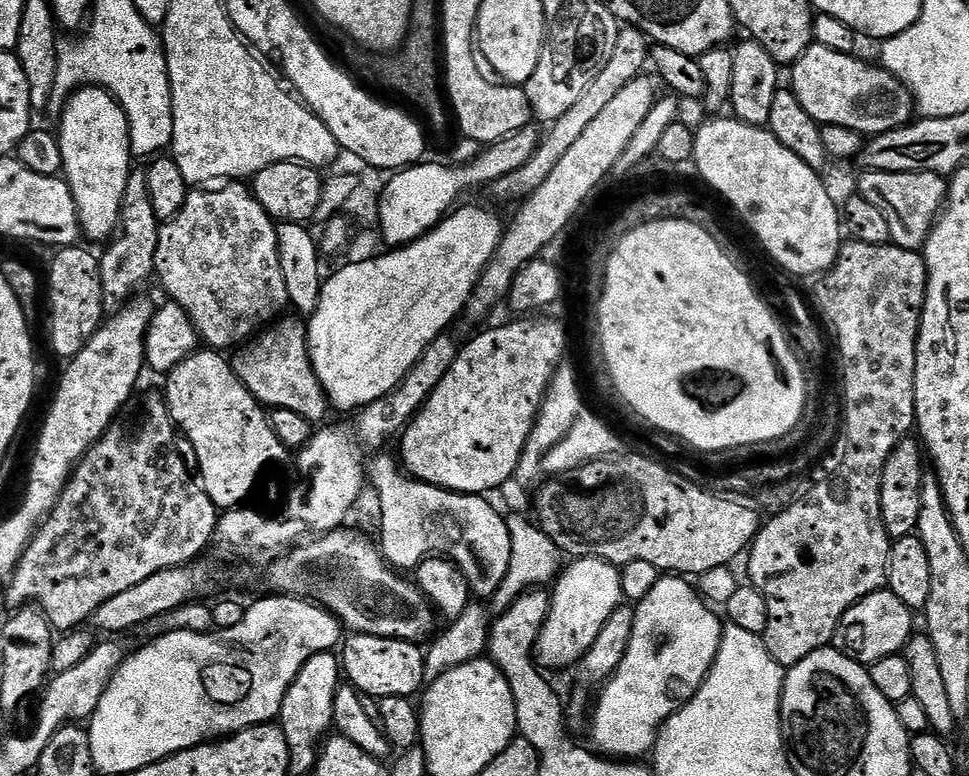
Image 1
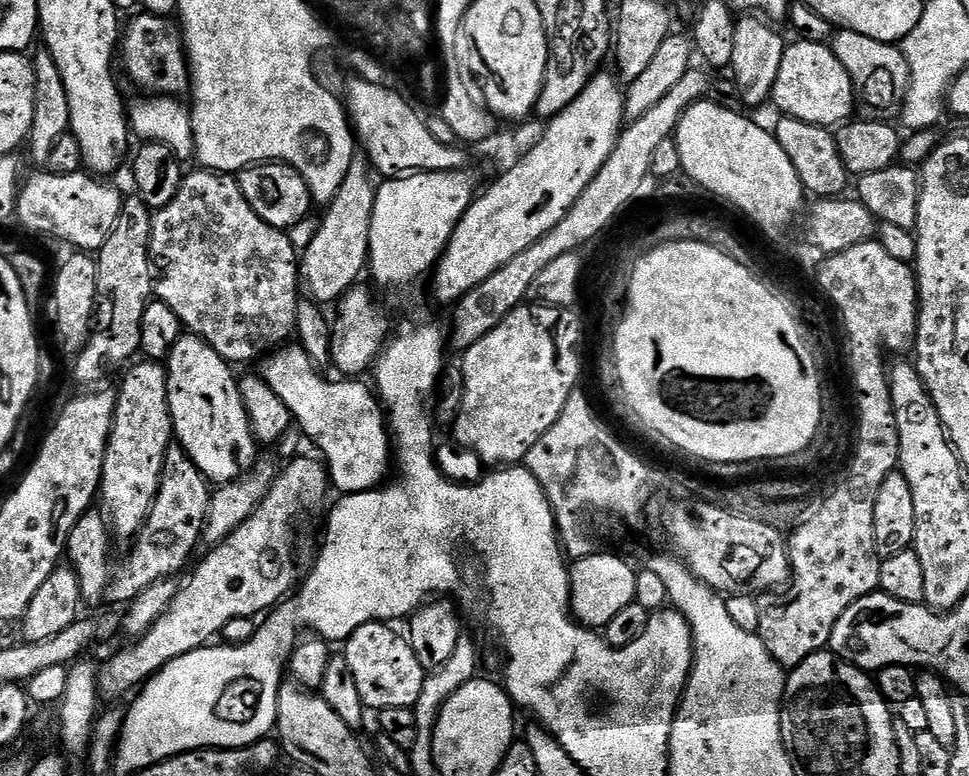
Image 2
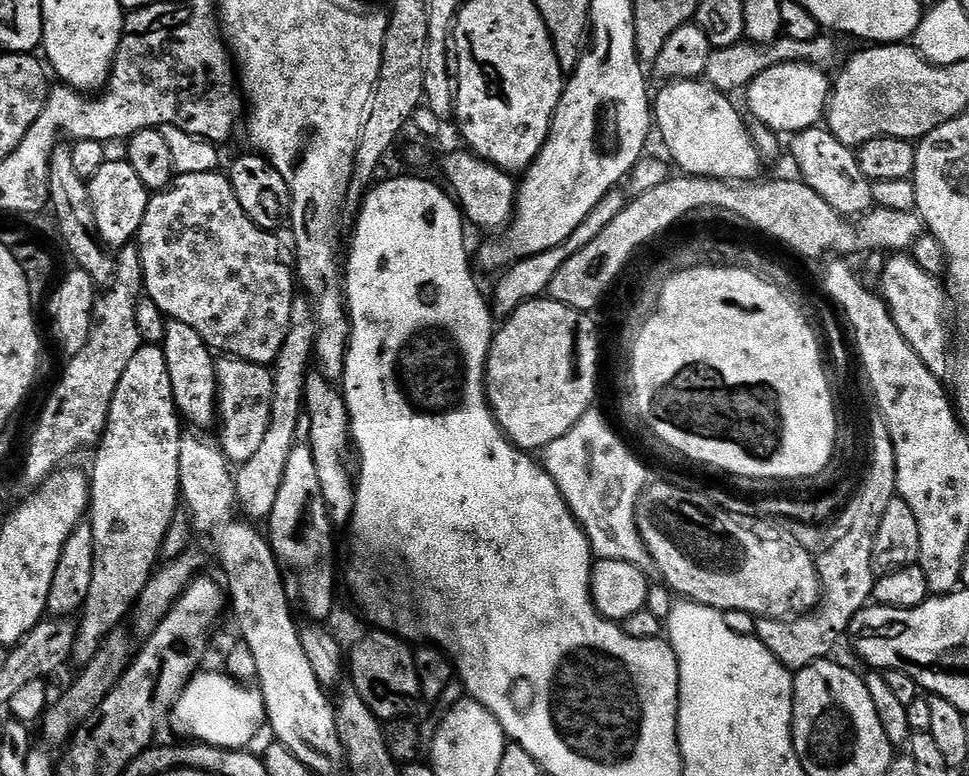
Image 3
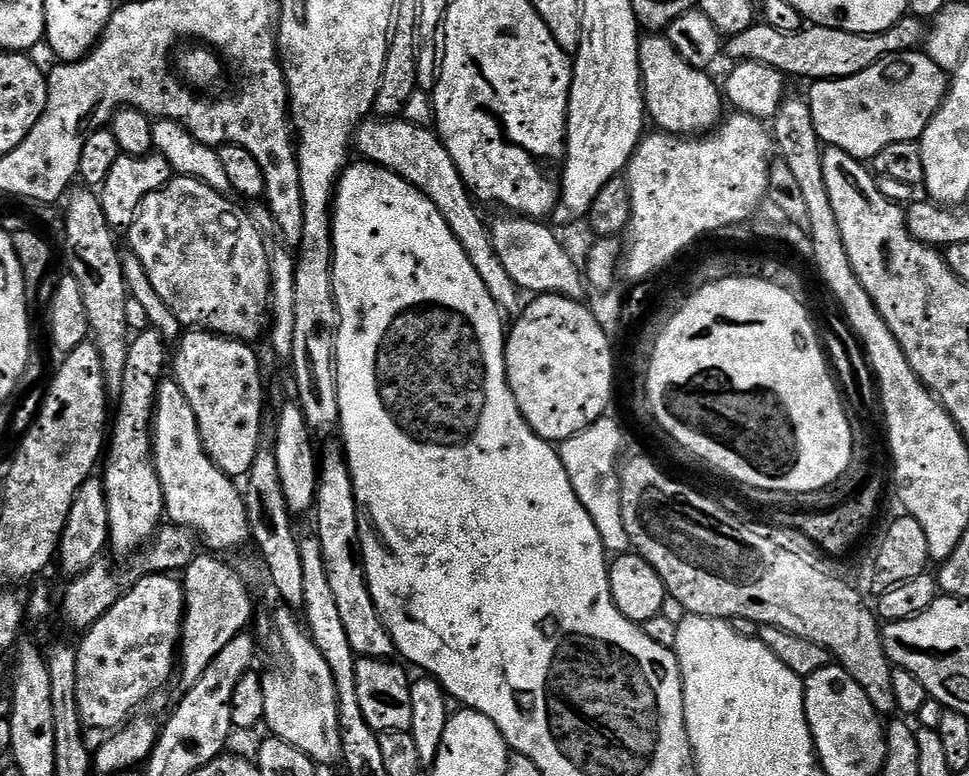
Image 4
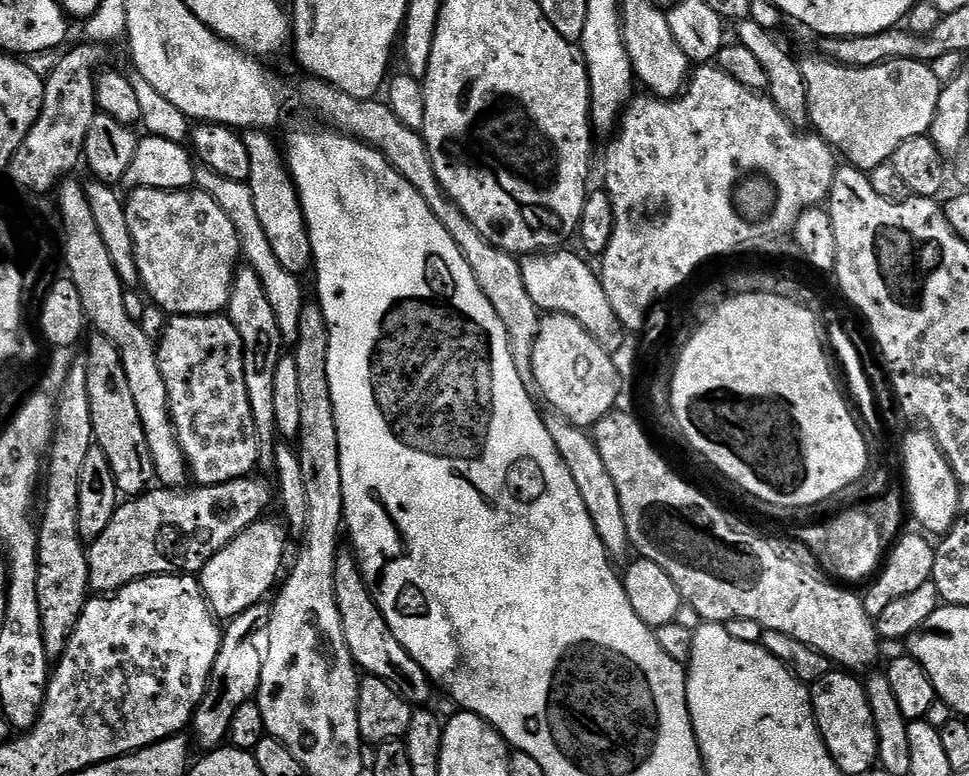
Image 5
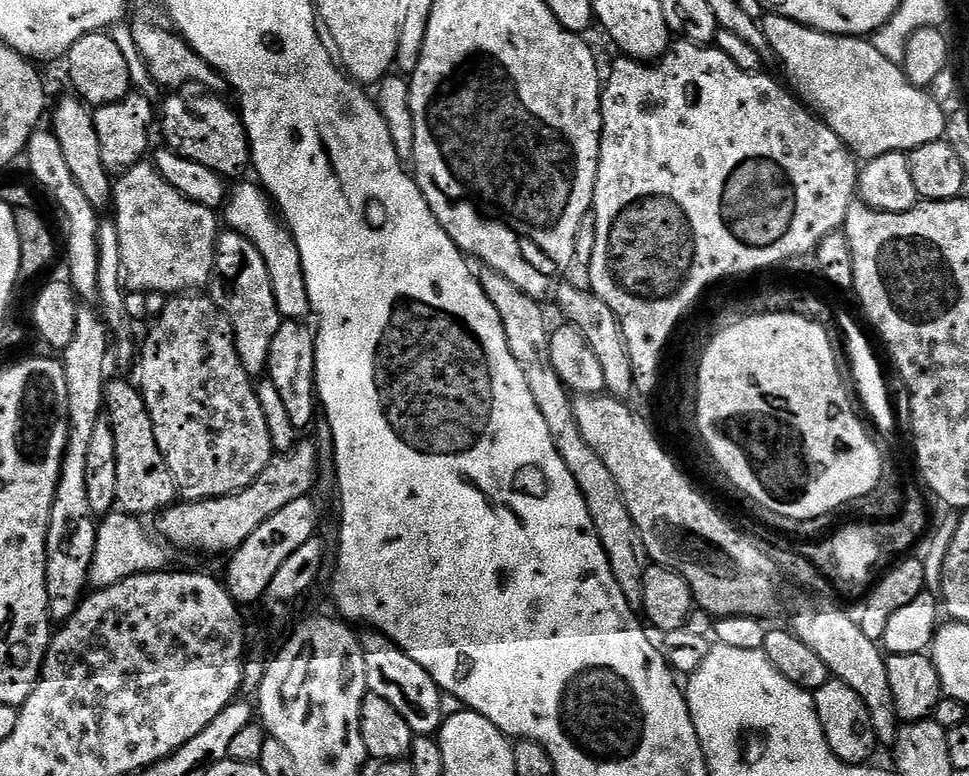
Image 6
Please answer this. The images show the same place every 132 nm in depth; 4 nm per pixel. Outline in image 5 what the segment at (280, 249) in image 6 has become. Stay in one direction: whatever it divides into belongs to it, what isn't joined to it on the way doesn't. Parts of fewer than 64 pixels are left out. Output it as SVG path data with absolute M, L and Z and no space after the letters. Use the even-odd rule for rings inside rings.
M203 166L197 167L196 184L199 191L210 194L210 198L214 198L218 202L218 206L222 206L222 210L226 210L226 214L230 214L230 222L234 222L234 226L238 230L243 259L246 261L247 267L253 268L258 274L258 278L262 278L266 299L274 310L274 318L278 318L278 330L284 335L285 341L295 341L298 334L298 322L302 318L302 310L306 303L304 288L300 285L302 280L301 277L282 270L278 258L274 255L274 250L270 250L270 238L266 238L266 230L262 230L258 213L254 210L252 188L245 181L222 178L222 174L214 174L214 170Z

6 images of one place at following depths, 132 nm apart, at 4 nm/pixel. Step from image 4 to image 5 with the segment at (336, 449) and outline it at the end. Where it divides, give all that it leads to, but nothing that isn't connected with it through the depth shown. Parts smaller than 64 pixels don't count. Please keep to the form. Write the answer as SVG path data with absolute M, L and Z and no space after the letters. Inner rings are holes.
M348 546L341 547L336 554L334 598L338 602L338 614L342 618L342 634L346 638L346 646L356 662L357 669L363 670L367 675L382 678L382 682L391 686L408 704L427 705L432 692L434 693L434 685L422 670L422 666L402 646L402 642L394 638L386 618L382 618L382 610L378 610L374 602L372 591L364 581L360 561Z

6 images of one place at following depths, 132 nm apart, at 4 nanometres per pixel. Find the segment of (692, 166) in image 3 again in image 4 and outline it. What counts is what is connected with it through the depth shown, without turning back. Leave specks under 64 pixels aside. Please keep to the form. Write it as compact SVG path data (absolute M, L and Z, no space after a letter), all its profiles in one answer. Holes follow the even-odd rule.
M648 34L641 39L638 50L640 59L640 84L644 87L644 106L649 121L656 123L661 132L685 138L707 134L720 123L722 92L707 71L690 66L674 50L664 34Z

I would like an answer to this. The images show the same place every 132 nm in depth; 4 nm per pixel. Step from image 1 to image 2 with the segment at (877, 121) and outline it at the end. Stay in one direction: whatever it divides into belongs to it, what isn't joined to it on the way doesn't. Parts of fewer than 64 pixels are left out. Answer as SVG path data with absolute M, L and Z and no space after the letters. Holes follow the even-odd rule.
M797 39L795 43L789 43L784 49L771 103L776 104L780 114L807 124L816 124L819 128L831 129L853 119L852 107L857 107L858 101L852 91L852 79L846 66L838 62L828 44L802 39Z

